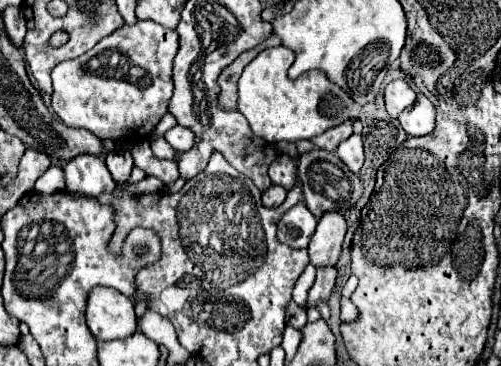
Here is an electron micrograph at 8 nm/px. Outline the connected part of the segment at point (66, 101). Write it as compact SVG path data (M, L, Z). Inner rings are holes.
M139 20L135 26L119 28L117 32L101 40L95 48L81 54L79 58L61 62L53 68L53 108L57 116L71 128L85 128L93 132L97 138L105 140L125 140L125 132L129 136L143 140L149 136L159 120L167 114L167 104L173 96L173 58L179 50L177 32L167 28L159 28L159 24L151 24L151 20Z

